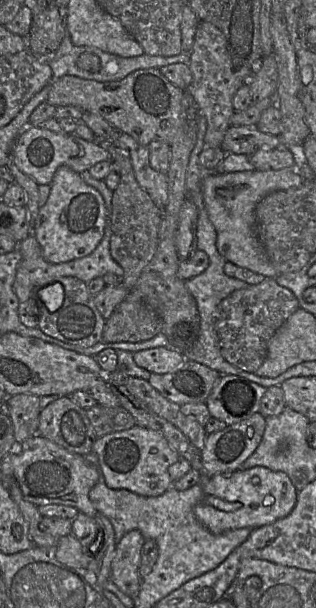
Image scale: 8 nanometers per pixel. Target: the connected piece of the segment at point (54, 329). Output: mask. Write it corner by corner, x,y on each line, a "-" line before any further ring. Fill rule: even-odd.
64,277
58,282
63,285
65,291
63,305
55,312
39,305
37,328
48,336
78,347
91,347
102,342
106,319
98,311
94,295
87,289
87,283
74,277

